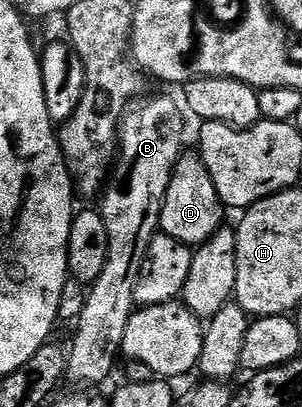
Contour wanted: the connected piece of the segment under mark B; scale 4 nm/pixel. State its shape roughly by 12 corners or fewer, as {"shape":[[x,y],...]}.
{"shape":[[182,108],[121,116],[100,196],[107,265],[67,347],[68,382],[113,371],[135,281],[183,154]]}

